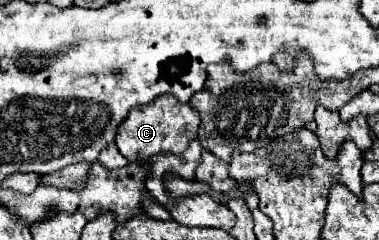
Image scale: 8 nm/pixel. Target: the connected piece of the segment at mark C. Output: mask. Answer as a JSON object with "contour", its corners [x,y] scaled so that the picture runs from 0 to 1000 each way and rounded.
{"contour":[[[438,396],[438,404],[406,413],[396,438],[348,454],[332,504],[311,529],[306,604],[338,671],[391,671],[396,654],[422,638],[480,646],[496,621],[501,588],[517,579],[522,529],[528,529],[522,463],[501,454],[496,438],[470,438],[459,404]]]}

